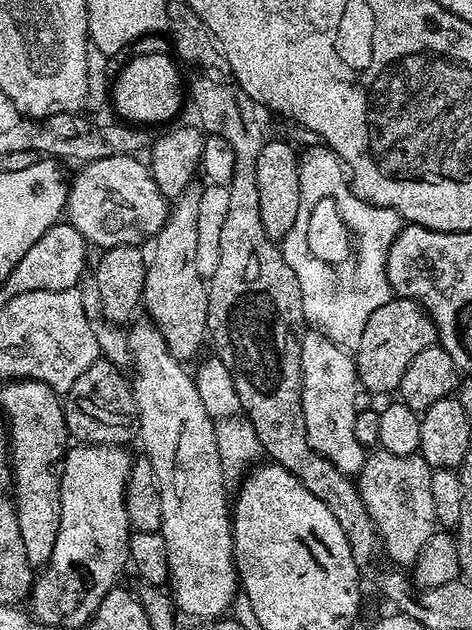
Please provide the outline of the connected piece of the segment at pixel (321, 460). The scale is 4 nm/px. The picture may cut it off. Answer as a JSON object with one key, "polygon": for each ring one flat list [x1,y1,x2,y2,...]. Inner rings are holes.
{"polygon":[[204,74,192,88,192,104,196,107,199,127,209,136,221,136,230,142,234,150,234,178,230,178,227,190,230,194,230,207,226,213,226,223,222,226,222,258,218,258,218,270,210,277,208,284,208,331,210,344,216,347,215,359,226,366,240,396,240,407,243,415,248,415,252,423,251,431,258,438,263,455,273,464,280,464,287,472,294,474,314,498,318,498,328,507,330,514,338,518,342,534,352,547,352,557,357,568,367,570,376,560,376,552,381,551,380,535,376,532,374,522,360,497,360,489,353,477,342,474,322,454,318,454,308,445,306,422,302,410,302,392,304,375,300,361,300,342,302,327,305,323,302,290,294,270,284,261,281,245,268,237,262,227,262,210,258,210,258,154,266,139,264,124,260,121,262,109,247,96,235,83,223,84,215,80,215,75]]}

